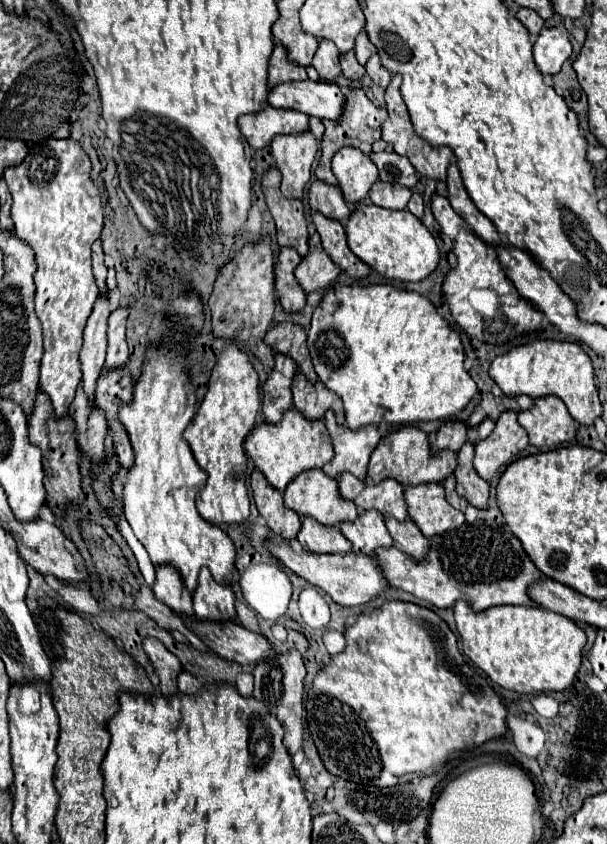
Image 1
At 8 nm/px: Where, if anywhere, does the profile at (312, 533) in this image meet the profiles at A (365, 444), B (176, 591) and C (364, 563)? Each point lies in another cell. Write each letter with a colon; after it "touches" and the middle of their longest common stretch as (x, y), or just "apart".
A: apart
B: apart
C: touches (327, 553)

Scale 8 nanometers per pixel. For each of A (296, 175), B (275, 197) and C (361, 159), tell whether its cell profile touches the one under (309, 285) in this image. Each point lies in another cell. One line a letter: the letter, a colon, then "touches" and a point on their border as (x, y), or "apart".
A: apart
B: touches (308, 247)
C: apart

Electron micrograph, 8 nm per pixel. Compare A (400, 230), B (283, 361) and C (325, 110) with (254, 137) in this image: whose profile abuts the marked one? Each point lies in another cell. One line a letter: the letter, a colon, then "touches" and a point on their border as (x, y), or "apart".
A: apart
B: apart
C: touches (288, 108)

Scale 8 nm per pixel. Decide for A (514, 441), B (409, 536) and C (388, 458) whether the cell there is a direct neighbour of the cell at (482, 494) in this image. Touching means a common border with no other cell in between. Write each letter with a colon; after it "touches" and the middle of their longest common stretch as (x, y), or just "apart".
A: touches (473, 466)
B: apart
C: touches (456, 463)

